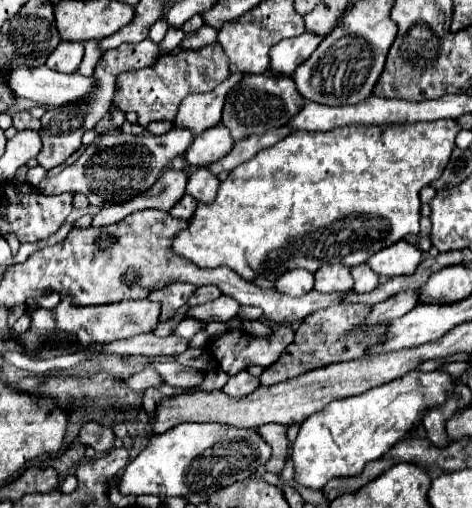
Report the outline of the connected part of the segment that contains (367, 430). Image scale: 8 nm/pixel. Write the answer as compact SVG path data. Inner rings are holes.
M414 369L390 383L372 387L362 395L332 401L322 413L314 413L314 417L308 417L300 425L292 447L296 469L294 481L310 489L322 489L332 477L358 475L368 461L380 459L382 453L404 439L406 433L414 429L416 421L432 407L444 405L454 387L452 375L442 369L430 373Z

